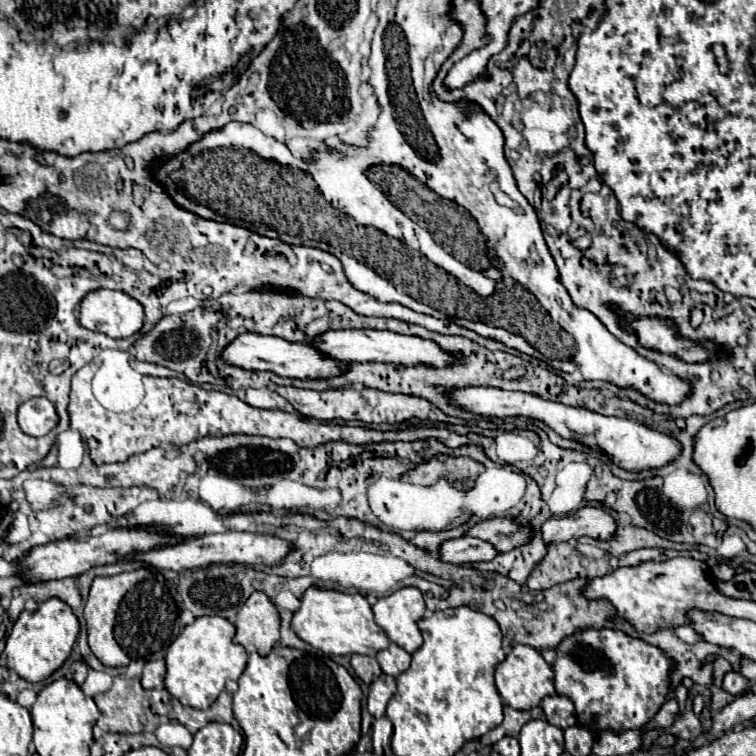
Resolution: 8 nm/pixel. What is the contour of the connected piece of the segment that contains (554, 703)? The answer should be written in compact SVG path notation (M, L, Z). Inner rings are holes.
M559 694L547 696L541 702L541 708L545 712L547 722L561 728L561 730L577 724L577 718L575 718L575 712L573 712L573 702L567 696L559 696Z

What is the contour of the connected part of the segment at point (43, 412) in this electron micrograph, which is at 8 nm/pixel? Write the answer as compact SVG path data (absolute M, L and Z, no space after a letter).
M31 398L19 408L19 426L29 436L45 436L59 424L55 406L47 398Z

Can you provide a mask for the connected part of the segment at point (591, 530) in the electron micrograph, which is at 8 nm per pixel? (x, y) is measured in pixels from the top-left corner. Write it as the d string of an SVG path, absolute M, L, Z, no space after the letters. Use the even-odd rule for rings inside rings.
M585 506L561 518L549 518L541 526L545 542L567 542L579 536L609 540L615 534L615 522L603 508Z

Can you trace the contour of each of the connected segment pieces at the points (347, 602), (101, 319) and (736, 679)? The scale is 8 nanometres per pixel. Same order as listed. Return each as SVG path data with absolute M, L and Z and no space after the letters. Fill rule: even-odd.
M309 588L303 594L301 608L293 614L291 628L303 642L311 644L315 650L321 650L329 656L375 656L391 644L387 634L375 624L369 602L359 592L345 594L337 590Z
M95 290L85 296L79 308L81 326L103 332L111 338L129 338L143 328L143 306L119 290Z
M729 672L723 680L723 690L727 690L733 696L741 696L747 692L747 678L743 678L737 672Z

